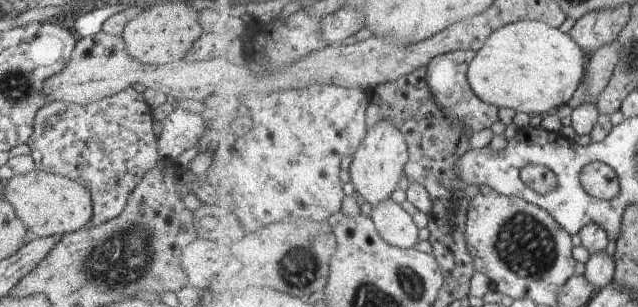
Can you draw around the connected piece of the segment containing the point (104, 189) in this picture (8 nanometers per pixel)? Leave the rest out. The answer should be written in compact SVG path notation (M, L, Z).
M128 87L102 101L78 106L54 101L38 109L34 117L33 131L27 140L29 157L36 171L49 172L66 177L82 185L89 194L92 215L86 226L95 227L113 219L126 203L126 197L144 175L160 161L156 151L156 137L151 129L151 110L143 101L143 95Z

